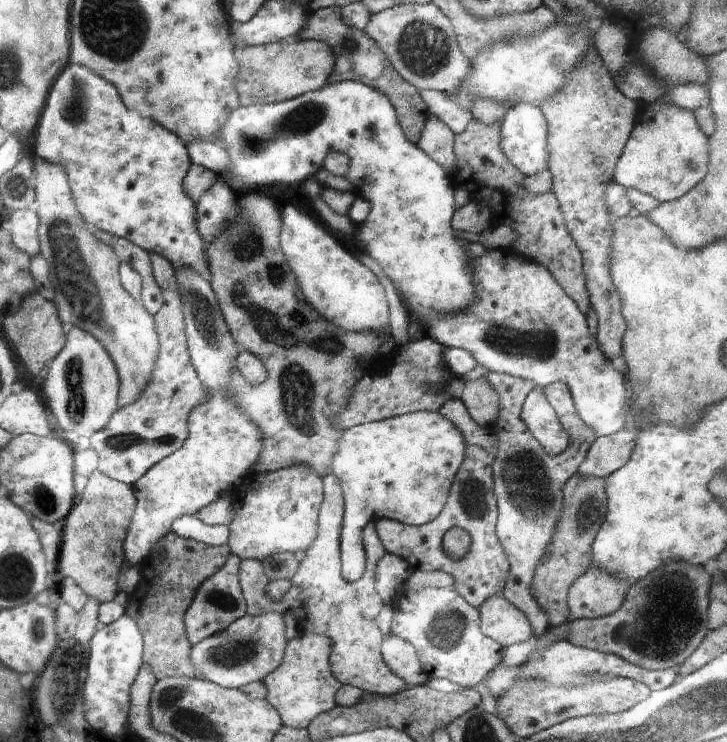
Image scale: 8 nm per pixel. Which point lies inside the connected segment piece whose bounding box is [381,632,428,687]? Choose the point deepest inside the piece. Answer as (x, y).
(399, 655)

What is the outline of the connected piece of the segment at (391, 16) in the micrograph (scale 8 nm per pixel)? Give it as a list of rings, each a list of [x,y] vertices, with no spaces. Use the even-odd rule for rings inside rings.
[[[432,2],[403,4],[370,16],[363,30],[388,57],[396,72],[416,88],[454,94],[470,74],[468,58],[460,50],[449,18]]]

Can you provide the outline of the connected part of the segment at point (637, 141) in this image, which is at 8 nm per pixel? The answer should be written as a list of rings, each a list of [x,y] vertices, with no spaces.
[[[657,101],[640,104],[639,110],[636,112],[638,120],[632,128],[630,138],[626,141],[622,156],[616,164],[614,181],[626,189],[635,188],[644,194],[650,194],[658,202],[668,202],[668,200],[676,200],[684,196],[708,172],[708,136],[704,136],[700,132],[698,124],[690,112],[680,110],[678,106],[672,108],[670,104],[658,104]]]

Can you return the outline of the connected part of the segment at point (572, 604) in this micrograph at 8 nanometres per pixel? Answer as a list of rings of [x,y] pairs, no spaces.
[[[591,566],[570,586],[567,594],[570,619],[602,618],[614,614],[622,604],[629,585]]]

